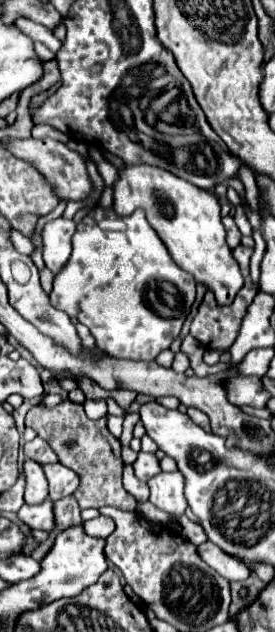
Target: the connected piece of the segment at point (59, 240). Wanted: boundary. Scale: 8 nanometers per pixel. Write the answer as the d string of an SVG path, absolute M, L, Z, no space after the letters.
M58 218L42 228L42 258L46 266L54 272L60 272L66 260L70 258L72 252L72 234L76 230L74 220Z

